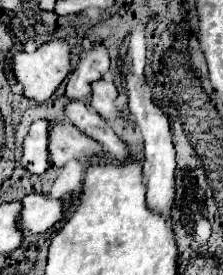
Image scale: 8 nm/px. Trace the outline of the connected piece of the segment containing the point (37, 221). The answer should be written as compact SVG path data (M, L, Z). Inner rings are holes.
M28 194L22 198L22 230L40 234L52 228L64 214L64 204L60 198L50 198L48 194Z

